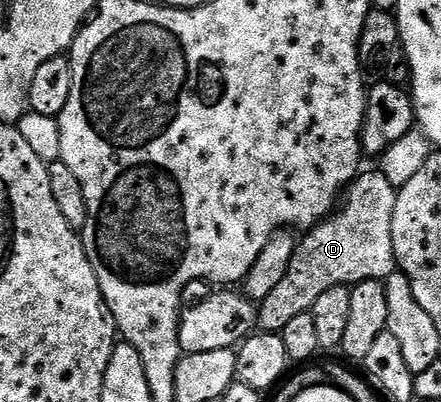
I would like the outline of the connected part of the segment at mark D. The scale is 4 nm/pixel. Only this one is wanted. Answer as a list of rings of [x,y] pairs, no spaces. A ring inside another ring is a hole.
[[[365,169],[358,174],[357,178],[346,187],[344,196],[333,214],[300,236],[297,251],[291,257],[291,265],[287,265],[283,281],[279,281],[278,287],[257,307],[257,325],[262,332],[280,333],[283,329],[287,329],[288,323],[294,317],[299,317],[299,313],[312,312],[315,301],[319,301],[319,296],[327,293],[327,289],[352,288],[355,283],[372,279],[384,281],[394,275],[398,265],[395,245],[391,241],[391,217],[395,217],[397,192],[398,188],[393,187],[391,181],[387,181],[387,177],[383,177],[379,169],[373,171]]]

